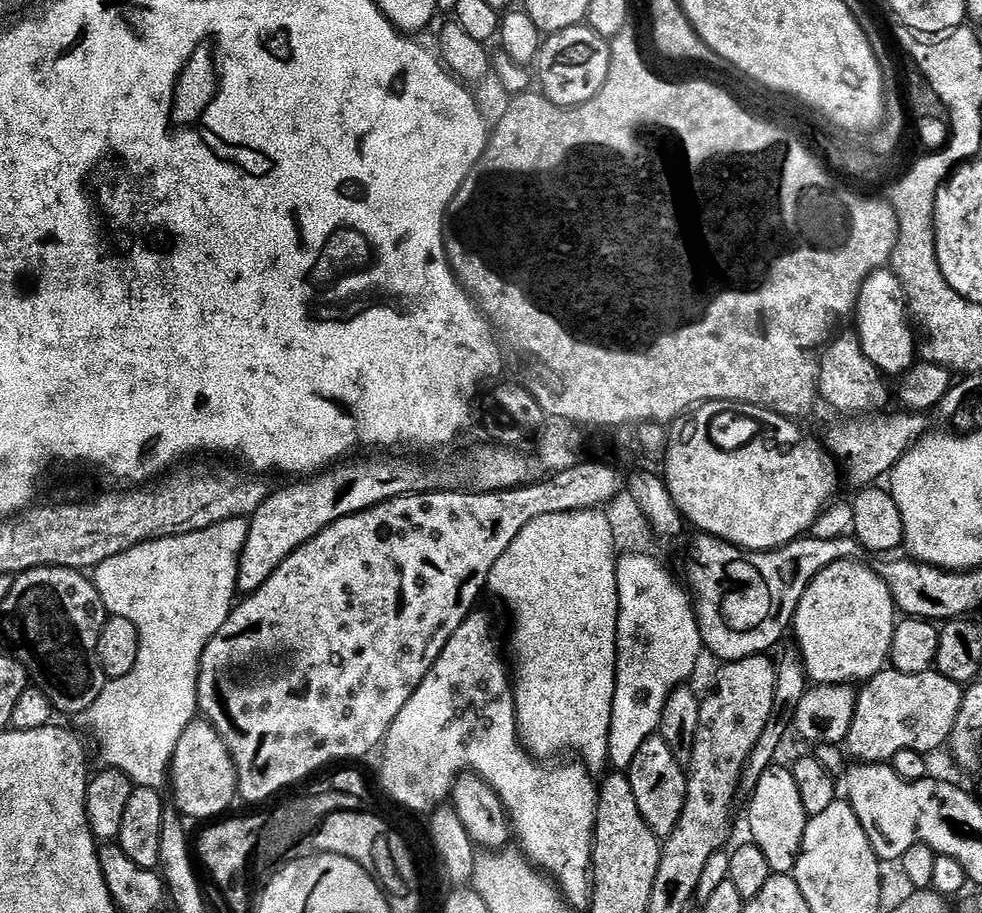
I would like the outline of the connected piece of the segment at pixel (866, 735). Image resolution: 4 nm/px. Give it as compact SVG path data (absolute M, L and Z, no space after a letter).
M888 666L878 675L871 676L861 688L856 698L853 724L846 741L846 748L853 756L853 761L862 764L882 764L890 762L894 754L898 754L898 750L932 754L935 748L940 748L943 744L945 747L951 741L954 722L964 701L964 692L961 685L946 678L941 672L933 670L922 674L902 674L896 668Z

